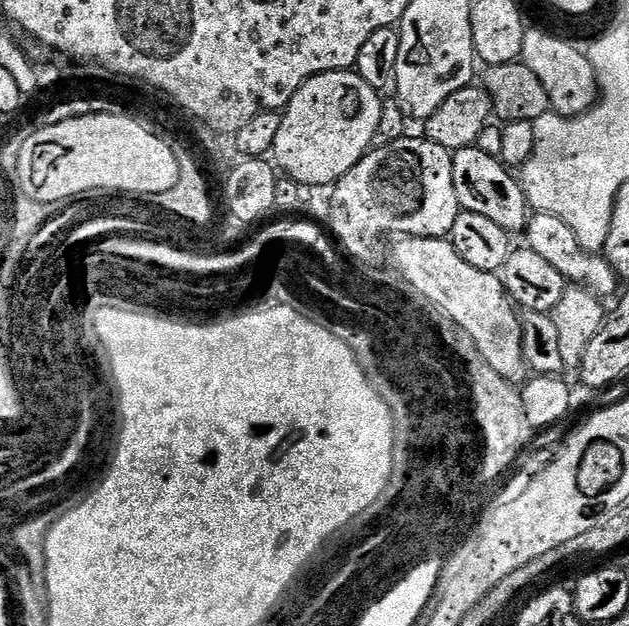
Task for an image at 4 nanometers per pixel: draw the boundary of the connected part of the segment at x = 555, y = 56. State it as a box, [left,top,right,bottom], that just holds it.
[522,26,597,116]

